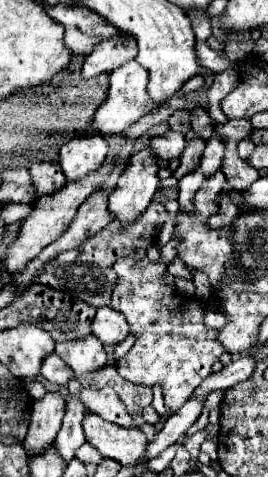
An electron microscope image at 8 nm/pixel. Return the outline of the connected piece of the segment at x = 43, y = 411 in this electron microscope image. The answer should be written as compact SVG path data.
M48 392L42 400L32 404L32 420L28 434L22 442L22 448L28 456L44 454L52 444L54 436L60 430L64 418L64 398L60 394Z

